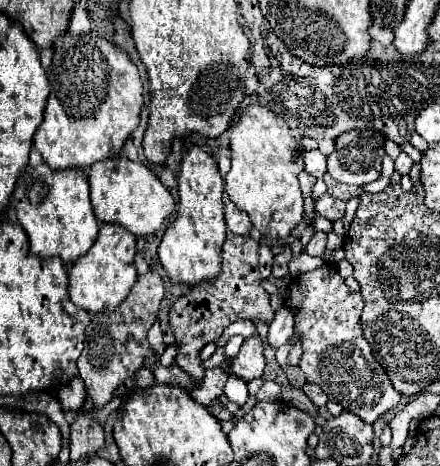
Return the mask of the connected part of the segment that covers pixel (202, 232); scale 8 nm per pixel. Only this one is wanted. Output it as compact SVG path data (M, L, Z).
M192 146L180 164L178 176L178 206L176 218L166 228L162 242L158 246L158 258L168 272L168 276L186 286L194 286L202 280L214 278L220 266L220 250L226 236L224 224L224 180L218 172L214 158L200 146Z

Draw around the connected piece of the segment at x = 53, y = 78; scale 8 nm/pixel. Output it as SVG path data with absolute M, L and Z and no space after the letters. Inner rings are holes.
M72 14L66 32L54 40L52 50L54 58L48 72L52 90L44 108L44 120L34 134L34 146L40 150L44 162L52 170L64 170L72 166L90 168L98 160L118 156L122 152L124 140L138 128L140 122L142 80L136 64L110 38L98 36L94 32L94 22L90 22L88 14Z

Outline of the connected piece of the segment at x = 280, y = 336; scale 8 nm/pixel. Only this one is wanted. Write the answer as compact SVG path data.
M282 308L274 320L270 322L270 330L268 330L268 344L276 350L282 344L286 344L294 334L294 314L288 308Z

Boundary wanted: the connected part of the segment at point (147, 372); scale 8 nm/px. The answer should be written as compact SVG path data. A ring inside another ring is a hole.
M140 368L134 378L136 378L136 386L138 388L148 388L148 386L154 384L154 376L152 376L150 368Z

